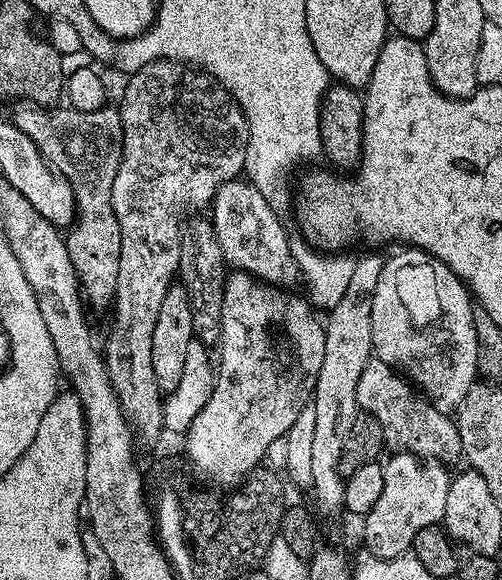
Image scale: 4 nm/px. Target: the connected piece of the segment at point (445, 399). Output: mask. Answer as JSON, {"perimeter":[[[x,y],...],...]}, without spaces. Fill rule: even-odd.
{"perimeter":[[[399,249],[392,259],[388,258],[381,269],[381,277],[377,277],[377,293],[373,293],[373,341],[371,349],[374,358],[379,359],[385,365],[389,365],[394,371],[406,377],[438,411],[448,413],[458,412],[459,406],[465,401],[469,389],[477,382],[479,370],[477,369],[477,333],[473,329],[473,299],[461,280],[440,259],[434,259],[428,251],[418,249]]]}

